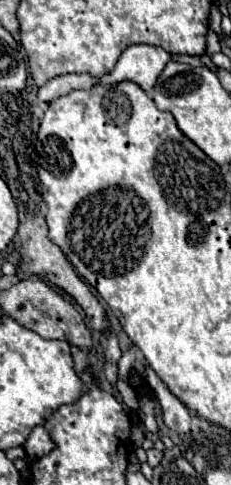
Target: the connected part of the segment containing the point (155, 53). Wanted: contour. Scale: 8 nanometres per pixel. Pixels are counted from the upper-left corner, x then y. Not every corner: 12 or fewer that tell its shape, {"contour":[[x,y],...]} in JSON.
{"contour":[[129,45],[101,85],[137,83],[145,93],[169,61],[153,45]]}

